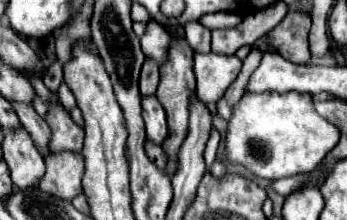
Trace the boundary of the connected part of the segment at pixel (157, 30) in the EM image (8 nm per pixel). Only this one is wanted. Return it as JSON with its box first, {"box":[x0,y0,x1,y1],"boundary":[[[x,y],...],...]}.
{"box":[141,19,169,63],"boundary":[[[149,19],[147,21],[147,29],[145,29],[143,37],[141,37],[143,53],[149,55],[149,57],[153,57],[159,63],[165,57],[167,43],[169,43],[169,31],[163,25],[155,23],[155,19]]]}

